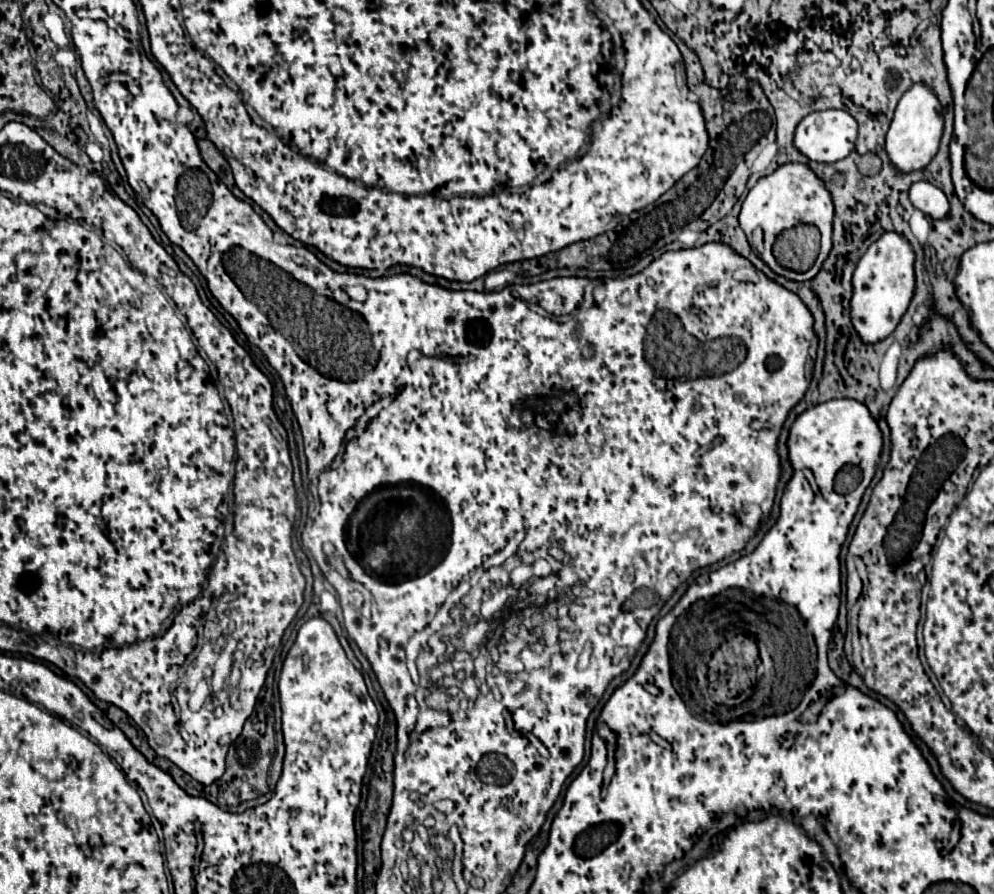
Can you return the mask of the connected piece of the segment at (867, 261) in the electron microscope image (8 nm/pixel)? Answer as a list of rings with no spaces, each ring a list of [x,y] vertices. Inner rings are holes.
[[[883,233],[859,259],[853,273],[851,321],[865,343],[877,343],[893,333],[915,293],[915,253],[899,233]]]

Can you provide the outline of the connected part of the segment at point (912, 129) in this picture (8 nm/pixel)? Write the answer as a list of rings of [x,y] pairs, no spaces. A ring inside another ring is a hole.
[[[915,83],[911,89],[903,93],[903,97],[897,103],[895,117],[891,121],[885,139],[887,155],[901,173],[925,169],[939,149],[941,133],[943,133],[943,107],[935,91],[925,83]]]

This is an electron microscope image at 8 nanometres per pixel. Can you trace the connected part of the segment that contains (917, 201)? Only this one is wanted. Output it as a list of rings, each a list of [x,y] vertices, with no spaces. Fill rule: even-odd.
[[[917,181],[909,187],[909,199],[913,206],[933,219],[942,219],[949,213],[949,201],[945,193],[929,181]]]

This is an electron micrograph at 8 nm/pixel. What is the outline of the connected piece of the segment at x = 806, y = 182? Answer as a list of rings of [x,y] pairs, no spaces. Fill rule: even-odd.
[[[785,163],[781,167],[777,167],[771,175],[761,177],[755,187],[747,193],[741,213],[739,213],[739,225],[745,231],[745,235],[753,235],[757,229],[763,231],[764,251],[763,258],[769,255],[770,261],[773,264],[772,247],[779,233],[783,233],[785,229],[793,227],[793,225],[801,225],[801,223],[815,223],[821,231],[821,249],[819,249],[819,257],[815,261],[815,265],[805,271],[805,273],[797,273],[788,269],[771,269],[774,273],[793,279],[793,281],[811,281],[823,261],[827,259],[829,251],[832,249],[832,227],[833,227],[833,197],[827,191],[827,187],[823,185],[823,181],[811,171],[809,165],[803,163]]]

